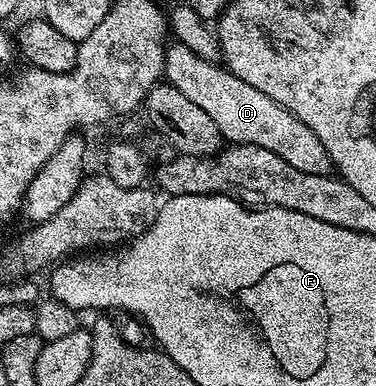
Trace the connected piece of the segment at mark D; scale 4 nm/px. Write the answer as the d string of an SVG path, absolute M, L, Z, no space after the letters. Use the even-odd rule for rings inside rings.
M172 42L167 45L164 54L163 79L178 90L182 90L182 94L186 94L186 98L190 98L190 102L195 102L201 110L206 110L206 115L218 126L225 141L232 144L262 146L262 150L270 150L278 154L282 162L290 162L290 166L294 166L294 170L302 170L302 174L326 176L333 171L334 165L330 154L326 154L326 146L318 142L318 134L314 134L314 130L307 128L298 117L290 114L282 105L276 104L274 98L266 98L262 90L254 90L250 82L242 82L242 78L228 71L227 67L203 61L198 54L192 53L186 46Z

